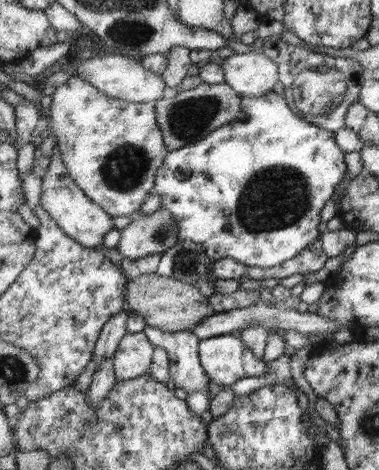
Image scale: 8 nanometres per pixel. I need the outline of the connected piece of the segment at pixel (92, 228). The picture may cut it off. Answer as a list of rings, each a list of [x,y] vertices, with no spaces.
[[[59,152],[52,154],[47,170],[42,174],[40,205],[55,223],[63,228],[64,234],[69,235],[81,246],[100,250],[105,236],[114,229],[114,218],[99,203],[93,202],[85,190],[75,182],[70,175],[64,160],[59,158]]]

